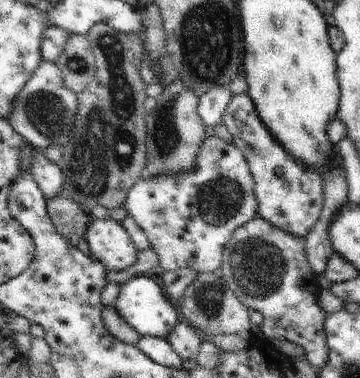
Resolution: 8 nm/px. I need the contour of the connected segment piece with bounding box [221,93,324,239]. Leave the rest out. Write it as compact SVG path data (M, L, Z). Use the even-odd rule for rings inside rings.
M248 93L234 95L231 98L222 115L221 122L229 130L233 143L244 153L248 161L255 180L255 195L258 201L257 212L259 216L289 235L299 239L306 238L318 222L318 217L323 209L323 178L312 167L307 167L295 161L291 154L268 132L268 129L260 120L254 101Z

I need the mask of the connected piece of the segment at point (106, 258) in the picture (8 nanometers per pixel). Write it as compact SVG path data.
M96 219L87 228L85 240L94 260L99 260L108 270L116 272L130 268L139 257L128 231L111 219Z

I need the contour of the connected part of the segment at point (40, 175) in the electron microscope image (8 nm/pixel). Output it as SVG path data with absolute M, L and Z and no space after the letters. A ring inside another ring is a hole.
M42 149L33 152L35 159L29 166L34 182L45 194L46 198L53 197L64 191L63 172L60 163L54 163L44 156Z

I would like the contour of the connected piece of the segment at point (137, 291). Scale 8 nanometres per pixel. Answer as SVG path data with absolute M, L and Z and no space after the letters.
M144 275L131 278L121 284L122 288L114 306L118 314L137 330L141 336L157 336L167 338L179 323L181 317L177 303L169 300L164 288L158 285L152 278Z

